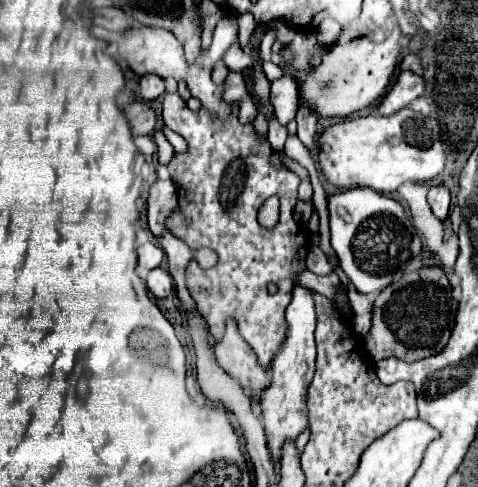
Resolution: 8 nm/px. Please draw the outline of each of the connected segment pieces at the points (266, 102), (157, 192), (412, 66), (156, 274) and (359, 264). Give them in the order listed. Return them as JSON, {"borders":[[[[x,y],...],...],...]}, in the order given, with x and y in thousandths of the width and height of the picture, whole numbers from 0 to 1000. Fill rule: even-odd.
{"borders":[[[[531,136],[531,185],[536,185],[536,197],[544,201],[544,209],[548,209],[548,230],[556,234],[556,242],[565,242],[569,238],[569,214],[565,214],[565,168],[561,168],[561,160],[552,156],[552,148],[548,148],[548,140],[544,136]]],[[[326,370],[314,382],[314,398],[305,411],[310,464],[314,464],[314,476],[322,480],[328,501],[335,497],[335,480],[347,476],[343,456],[351,448],[351,435],[360,435],[368,427],[368,415],[372,415],[372,398],[368,398],[368,382],[360,370]]],[[[849,111],[837,127],[837,144],[858,144],[866,152],[883,152],[883,136],[879,136],[879,119],[870,111]]],[[[343,550],[314,554],[305,571],[305,587],[322,612],[351,612],[364,600],[364,575]]],[[[736,386],[686,411],[695,509],[749,600],[782,608],[841,567],[849,538],[883,517],[883,493],[841,419],[774,386]]]]}

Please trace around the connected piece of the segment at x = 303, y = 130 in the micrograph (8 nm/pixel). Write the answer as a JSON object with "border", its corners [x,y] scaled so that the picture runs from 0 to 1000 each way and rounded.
{"border":[[[628,201],[619,246],[623,246],[623,283],[653,312],[661,304],[661,246],[665,246],[665,238],[644,222],[644,214],[636,214],[632,201]]]}

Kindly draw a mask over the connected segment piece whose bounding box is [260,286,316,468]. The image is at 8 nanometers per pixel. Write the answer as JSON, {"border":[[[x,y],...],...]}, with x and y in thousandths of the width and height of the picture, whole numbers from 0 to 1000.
{"border":[[[619,587],[611,600],[611,620],[598,632],[603,657],[603,686],[594,698],[590,719],[569,739],[569,789],[548,805],[548,871],[561,899],[561,924],[569,936],[573,957],[586,957],[586,928],[594,908],[619,903],[644,879],[644,834],[640,834],[640,805],[657,772],[657,739],[661,739],[661,706],[657,706],[657,674],[661,674],[661,641],[649,595]]]}

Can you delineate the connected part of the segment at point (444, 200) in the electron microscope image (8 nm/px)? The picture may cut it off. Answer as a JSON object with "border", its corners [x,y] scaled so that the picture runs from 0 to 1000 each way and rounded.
{"border":[[[904,382],[895,390],[895,419],[916,452],[929,452],[937,444],[937,423],[941,423],[941,394],[929,382]]]}

